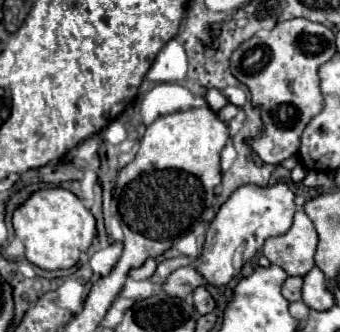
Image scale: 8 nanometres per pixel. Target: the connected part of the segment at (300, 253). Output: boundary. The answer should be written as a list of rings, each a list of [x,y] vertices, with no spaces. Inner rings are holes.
[[[303,210],[295,212],[293,226],[283,236],[267,238],[263,254],[271,264],[281,266],[289,276],[305,276],[313,268],[317,232]]]

